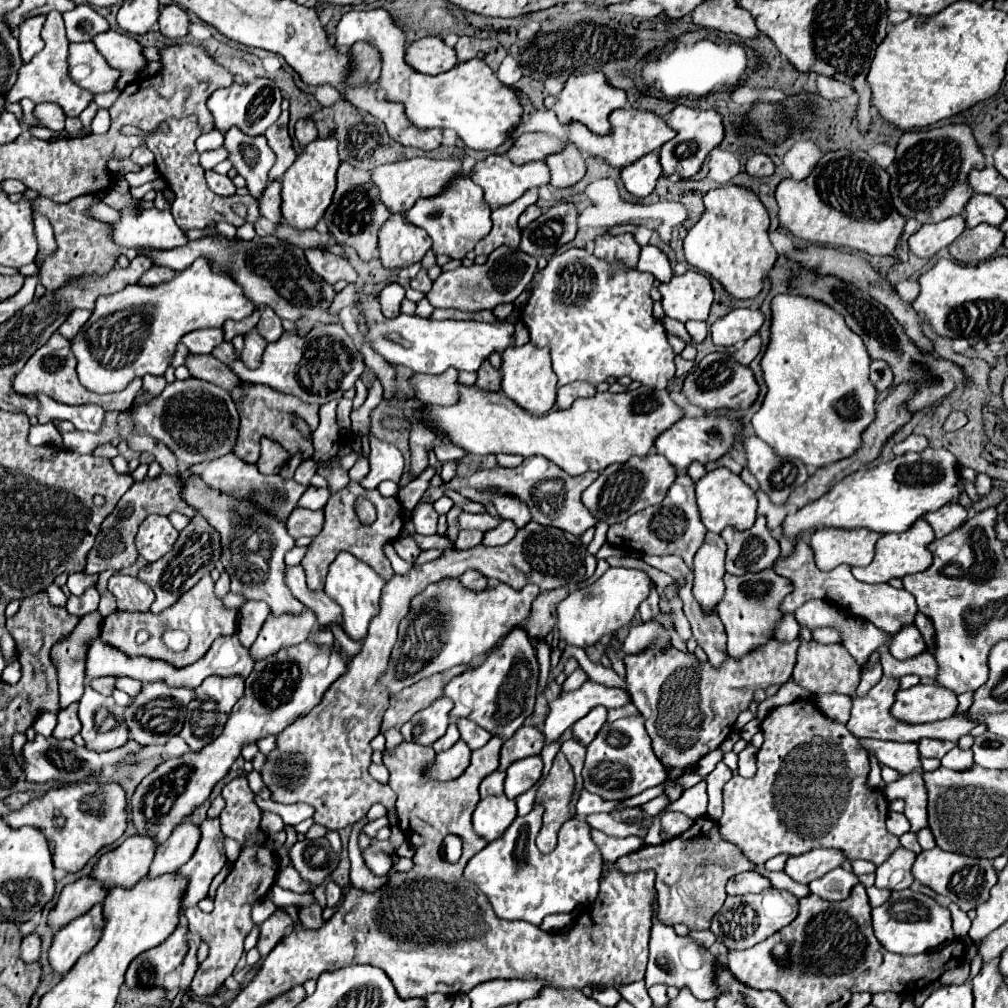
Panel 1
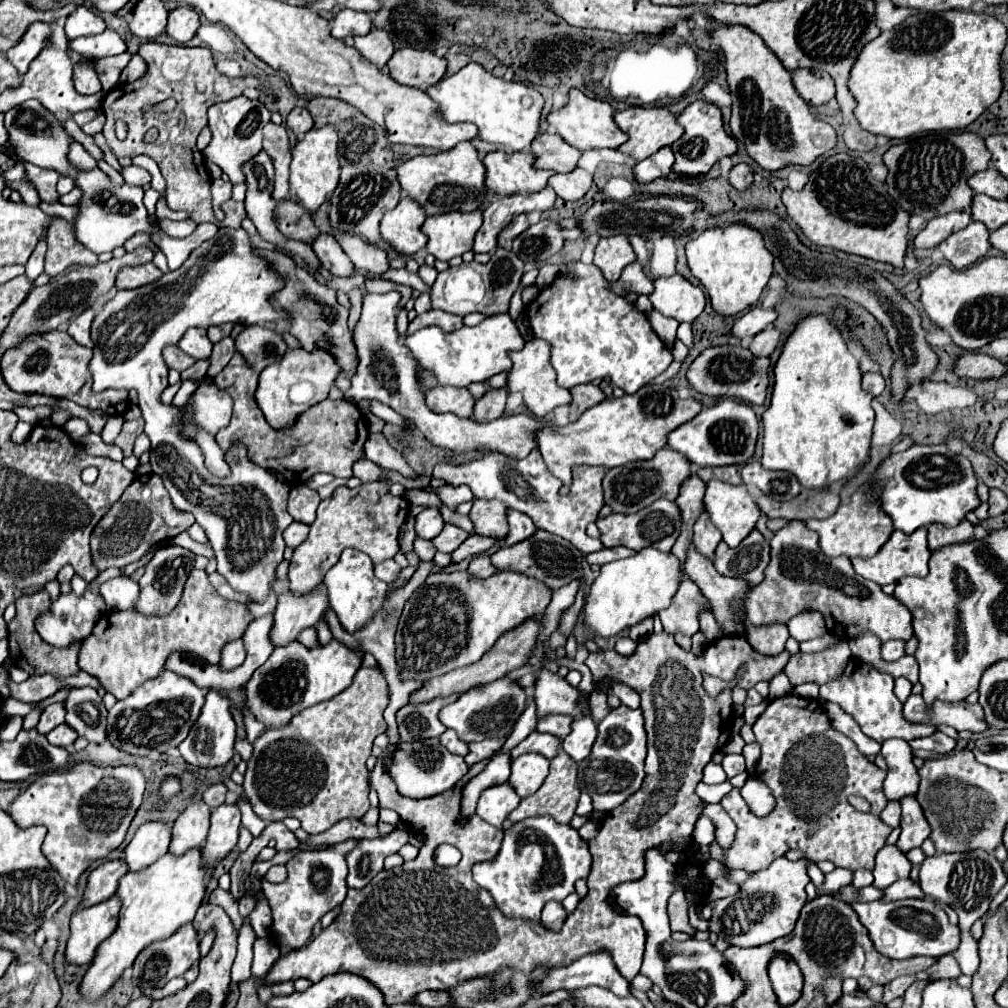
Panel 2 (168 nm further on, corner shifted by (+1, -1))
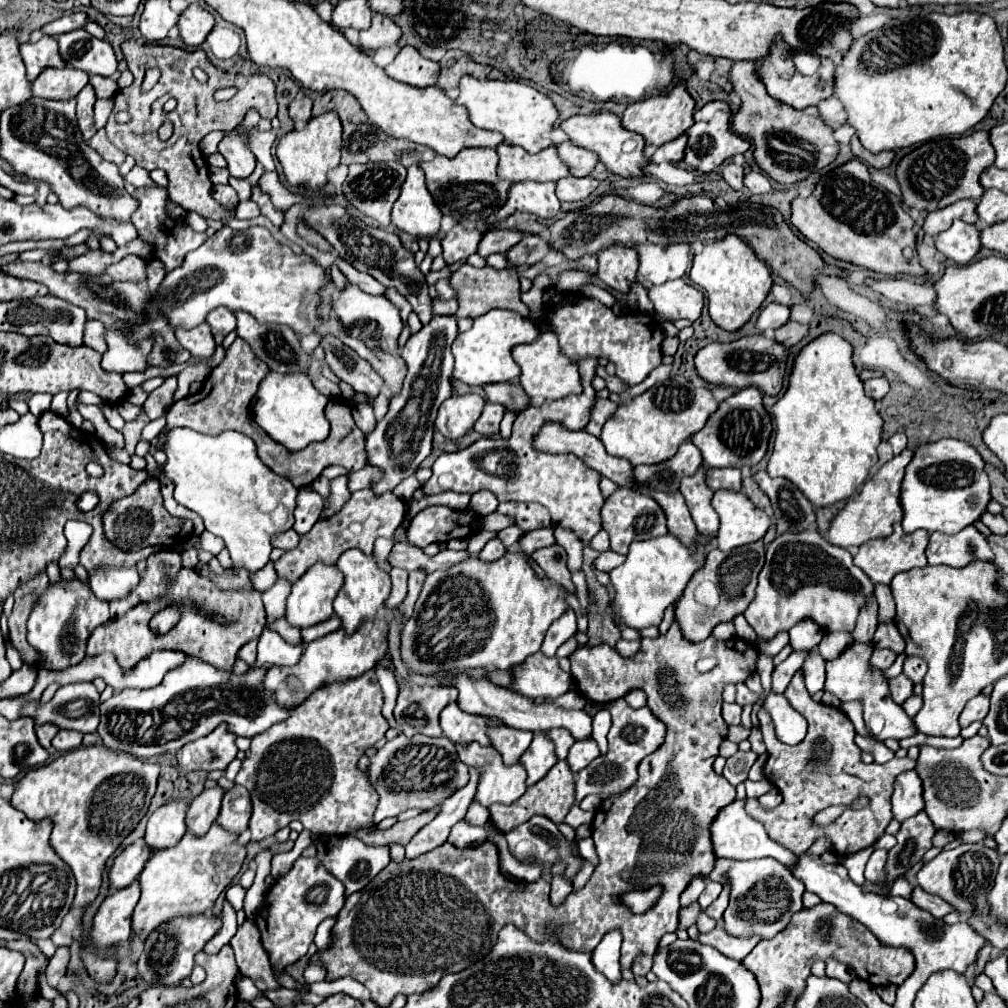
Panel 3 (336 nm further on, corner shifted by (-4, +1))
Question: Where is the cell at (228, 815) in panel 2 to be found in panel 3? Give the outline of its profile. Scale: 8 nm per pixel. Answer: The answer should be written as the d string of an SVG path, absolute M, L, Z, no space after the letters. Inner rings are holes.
M236 785L230 791L226 791L222 799L222 809L218 815L218 823L232 833L244 833L248 827L248 819L252 813L252 803L250 803L250 793Z

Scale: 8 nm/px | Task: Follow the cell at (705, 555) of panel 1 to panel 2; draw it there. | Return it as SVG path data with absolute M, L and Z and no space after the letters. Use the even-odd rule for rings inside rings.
M703 513L703 515L697 519L697 523L695 523L693 529L695 529L693 543L695 543L697 551L699 551L701 555L705 555L707 559L713 561L715 549L717 549L717 545L721 543L721 533L719 533L719 529L709 521L707 513Z

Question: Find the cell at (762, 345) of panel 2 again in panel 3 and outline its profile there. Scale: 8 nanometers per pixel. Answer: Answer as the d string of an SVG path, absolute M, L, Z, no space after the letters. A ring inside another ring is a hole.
M788 321L780 329L776 329L774 339L780 341L782 345L786 345L786 347L792 347L792 345L800 343L806 335L808 335L808 325L802 325L802 323L796 323L796 321Z

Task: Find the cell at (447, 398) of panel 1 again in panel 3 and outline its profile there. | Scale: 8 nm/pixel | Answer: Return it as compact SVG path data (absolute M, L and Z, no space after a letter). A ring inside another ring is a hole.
M454 395L440 405L436 429L448 439L458 439L472 429L482 409L484 399L480 395Z

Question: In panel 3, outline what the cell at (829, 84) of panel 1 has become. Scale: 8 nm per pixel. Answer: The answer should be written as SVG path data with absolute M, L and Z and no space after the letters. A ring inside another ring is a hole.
M770 53L768 59L764 59L760 65L758 79L764 83L766 91L770 95L778 95L778 101L782 101L784 105L790 105L794 109L804 109L810 105L818 105L820 101L828 99L832 95L832 87L834 87L834 63L826 57L822 57L820 69L814 75L802 75L792 61L782 59L778 53Z

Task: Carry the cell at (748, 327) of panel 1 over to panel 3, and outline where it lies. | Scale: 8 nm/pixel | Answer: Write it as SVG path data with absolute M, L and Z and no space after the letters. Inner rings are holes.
M770 303L762 309L760 317L758 317L758 331L770 331L770 329L778 329L784 323L788 323L790 319L790 307L788 305L780 305L780 303Z

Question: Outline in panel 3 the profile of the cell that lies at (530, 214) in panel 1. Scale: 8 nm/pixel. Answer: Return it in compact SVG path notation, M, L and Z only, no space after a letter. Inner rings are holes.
M490 229L482 235L480 245L478 245L478 255L482 255L484 259L492 253L506 253L510 247L514 247L518 241L522 239L520 231L514 229L506 229L506 231L498 231L498 229Z

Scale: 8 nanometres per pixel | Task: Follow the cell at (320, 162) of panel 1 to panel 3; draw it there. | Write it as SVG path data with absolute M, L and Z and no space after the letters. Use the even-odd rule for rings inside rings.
M334 111L312 117L308 125L302 129L294 129L286 133L276 145L276 157L284 169L286 181L290 187L308 187L322 189L328 183L328 171L340 163L340 147L342 147L342 125Z

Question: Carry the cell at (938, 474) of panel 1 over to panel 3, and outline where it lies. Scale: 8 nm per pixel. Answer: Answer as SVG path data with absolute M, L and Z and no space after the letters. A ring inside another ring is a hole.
M940 439L916 449L902 481L902 527L906 533L926 529L928 533L958 533L976 523L990 503L990 483L980 453L958 439Z

